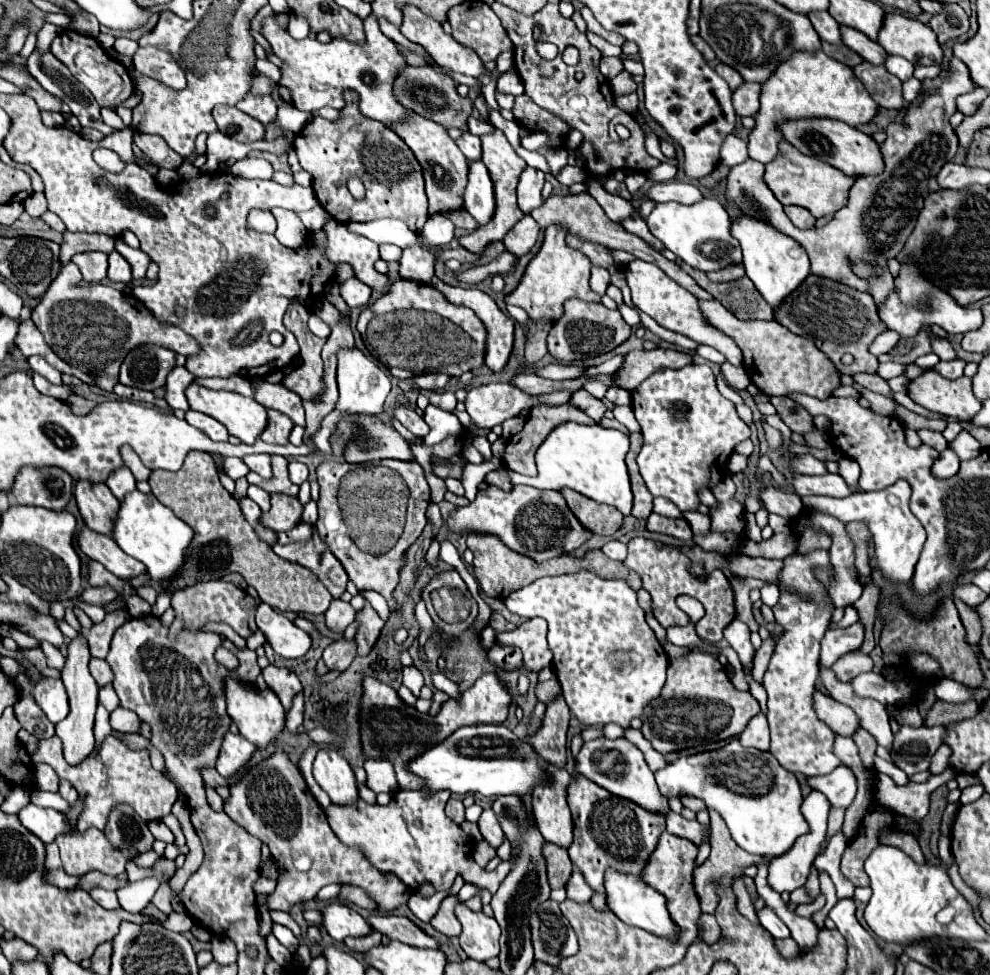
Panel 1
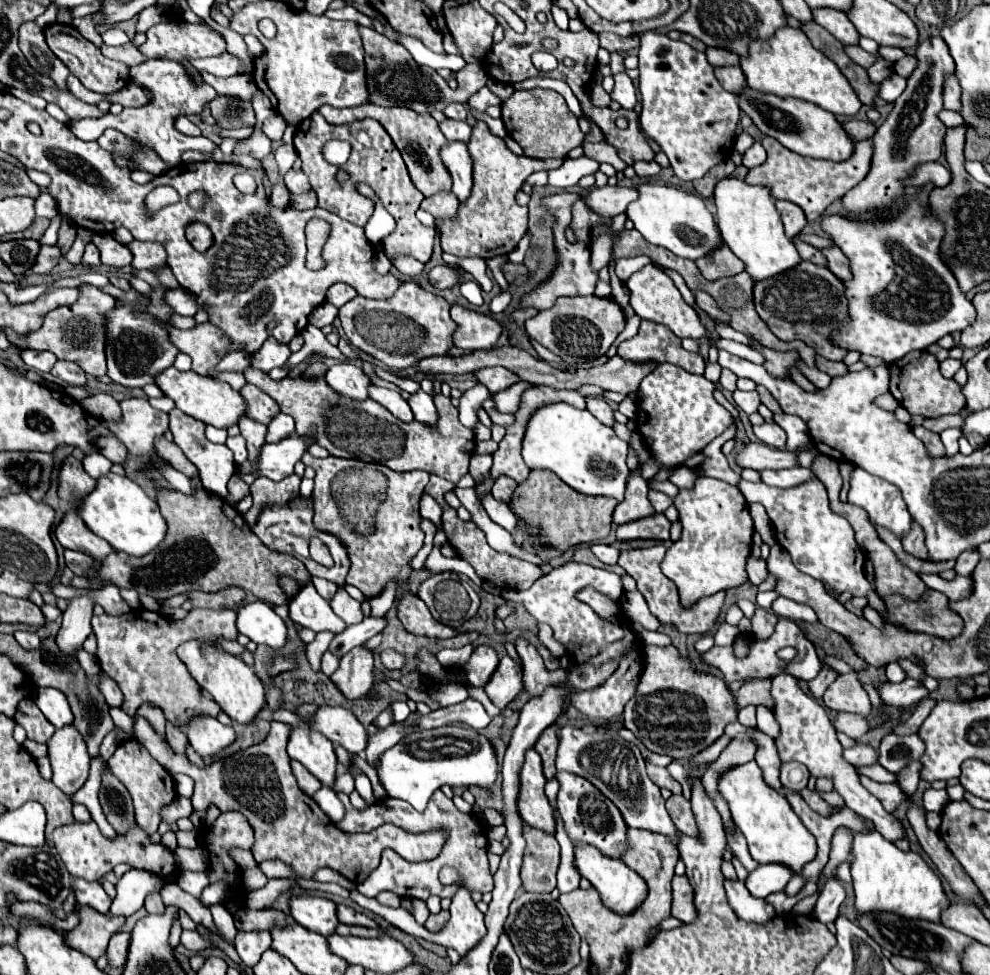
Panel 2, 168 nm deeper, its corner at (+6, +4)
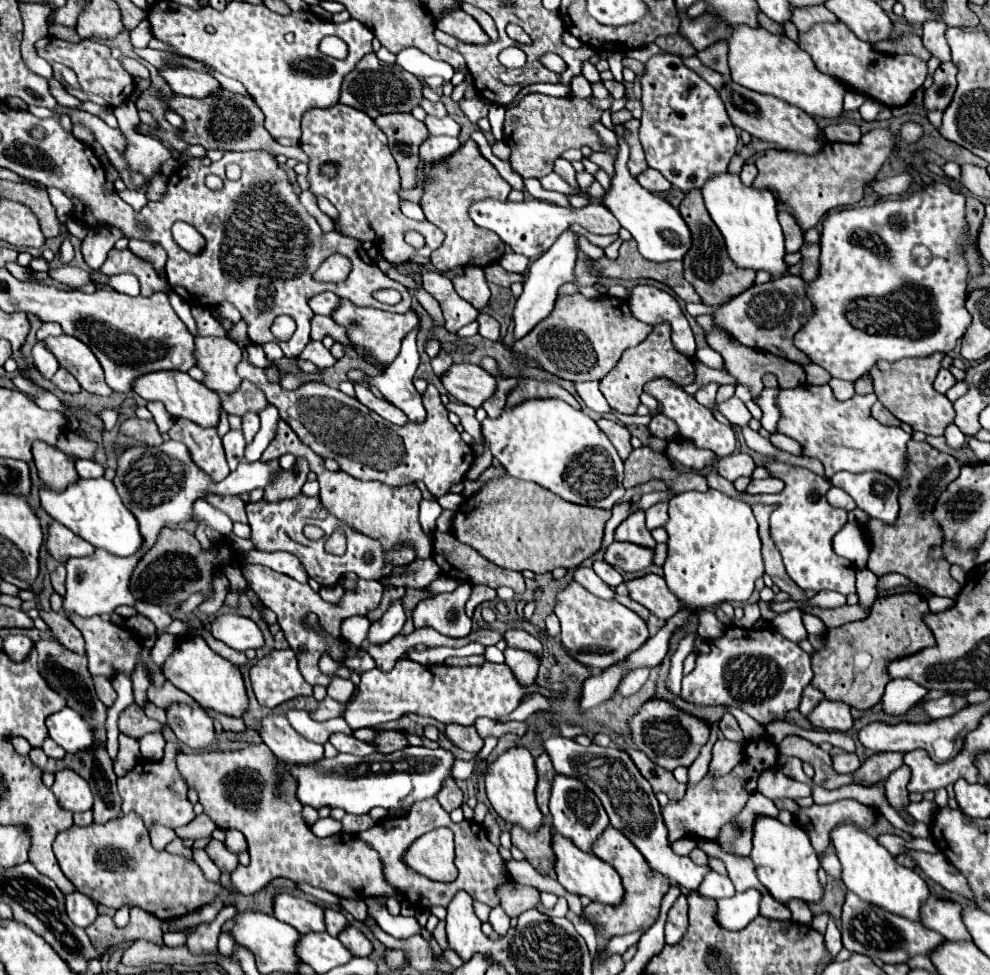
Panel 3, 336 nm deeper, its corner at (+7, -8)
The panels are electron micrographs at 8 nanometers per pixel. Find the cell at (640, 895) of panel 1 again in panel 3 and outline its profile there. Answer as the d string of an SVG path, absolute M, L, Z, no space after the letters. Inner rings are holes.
M553 835L553 851L557 855L557 863L555 863L555 873L559 873L559 883L575 895L585 895L591 901L599 901L605 905L619 905L625 899L625 887L621 883L621 877L617 875L617 871L601 861L595 855L585 855L585 851L581 851L579 847L575 847L573 843L569 843L569 839L565 839L563 835Z

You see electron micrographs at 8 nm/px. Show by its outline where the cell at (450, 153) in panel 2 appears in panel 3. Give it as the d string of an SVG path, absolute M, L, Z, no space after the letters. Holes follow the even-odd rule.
M429 137L425 143L421 143L421 159L425 163L439 163L451 157L455 151L461 149L461 141L453 137Z

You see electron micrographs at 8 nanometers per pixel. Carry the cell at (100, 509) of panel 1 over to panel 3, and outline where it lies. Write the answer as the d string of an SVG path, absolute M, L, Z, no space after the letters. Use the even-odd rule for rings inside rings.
M35 443L33 457L35 457L39 477L49 489L65 491L69 485L77 483L79 475L75 471L75 461L63 451L53 449L47 443Z

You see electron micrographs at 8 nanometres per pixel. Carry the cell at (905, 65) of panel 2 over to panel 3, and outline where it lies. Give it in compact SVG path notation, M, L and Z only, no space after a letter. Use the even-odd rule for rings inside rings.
M821 23L813 31L801 33L799 45L813 57L819 71L839 77L847 87L885 103L887 107L901 107L909 103L913 93L925 83L927 63L913 55L887 55L873 49L871 43L859 41L845 23Z

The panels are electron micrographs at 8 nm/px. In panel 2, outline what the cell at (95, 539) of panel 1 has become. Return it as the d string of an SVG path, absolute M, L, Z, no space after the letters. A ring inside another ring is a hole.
M66 511L62 521L54 529L56 539L60 541L62 547L82 551L86 555L94 555L96 559L106 559L114 549L110 543L106 543L102 537L94 535L82 519L76 515L76 511Z

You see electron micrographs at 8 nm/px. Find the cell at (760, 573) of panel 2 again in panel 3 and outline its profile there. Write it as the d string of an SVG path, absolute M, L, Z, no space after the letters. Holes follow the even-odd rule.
M754 603L752 605L746 605L743 608L743 610L744 610L744 616L740 620L736 621L735 625L737 627L751 629L754 623L758 619L761 618L759 603Z

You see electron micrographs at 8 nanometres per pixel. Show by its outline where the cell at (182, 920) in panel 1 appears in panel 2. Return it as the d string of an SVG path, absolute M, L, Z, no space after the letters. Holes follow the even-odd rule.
M90 907L76 909L76 915L80 915L82 921L74 931L68 931L64 941L72 949L78 949L92 959L98 959L100 955L106 953L106 943L110 935L114 935L126 921L124 917L108 919Z

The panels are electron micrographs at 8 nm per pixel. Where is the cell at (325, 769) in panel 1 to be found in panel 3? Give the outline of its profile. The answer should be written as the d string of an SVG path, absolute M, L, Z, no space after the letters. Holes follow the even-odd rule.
M269 715L257 725L265 745L277 755L277 759L289 765L311 765L323 759L323 745L301 737L287 721L285 715Z

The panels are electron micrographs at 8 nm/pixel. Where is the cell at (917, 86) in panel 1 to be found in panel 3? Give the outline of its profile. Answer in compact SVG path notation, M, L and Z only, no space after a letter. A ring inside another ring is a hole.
M867 99L867 101L859 107L859 113L861 113L861 117L863 117L865 121L875 121L883 109L887 109L883 103L873 101L873 99Z

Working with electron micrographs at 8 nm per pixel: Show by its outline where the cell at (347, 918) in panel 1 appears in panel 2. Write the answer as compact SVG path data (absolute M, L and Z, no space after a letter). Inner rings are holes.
M300 895L292 897L288 903L290 903L290 915L296 923L304 925L306 929L318 931L324 937L334 933L338 917L336 917L336 905L330 899Z

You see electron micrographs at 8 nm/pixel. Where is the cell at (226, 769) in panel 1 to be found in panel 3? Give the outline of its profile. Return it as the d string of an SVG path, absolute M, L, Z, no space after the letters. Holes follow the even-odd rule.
M171 705L167 707L167 725L179 741L191 749L207 749L219 743L213 729L213 719L199 707Z

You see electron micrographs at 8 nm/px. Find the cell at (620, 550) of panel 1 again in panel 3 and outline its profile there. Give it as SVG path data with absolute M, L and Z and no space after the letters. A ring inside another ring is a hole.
M595 561L595 563L593 563L593 571L595 571L611 589L615 589L617 585L623 583L621 573L619 573L613 565L609 565L609 563L605 563L605 561Z

